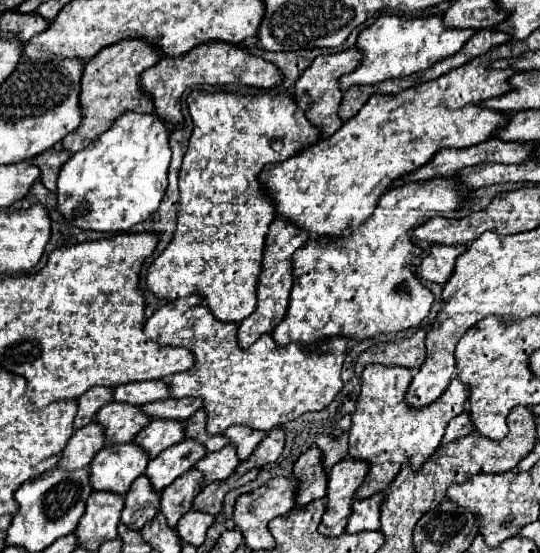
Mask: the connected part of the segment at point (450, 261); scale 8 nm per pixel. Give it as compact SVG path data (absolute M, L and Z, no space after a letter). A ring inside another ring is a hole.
M434 244L432 252L422 260L418 272L424 280L446 284L448 278L454 274L456 258L466 250L462 244Z

